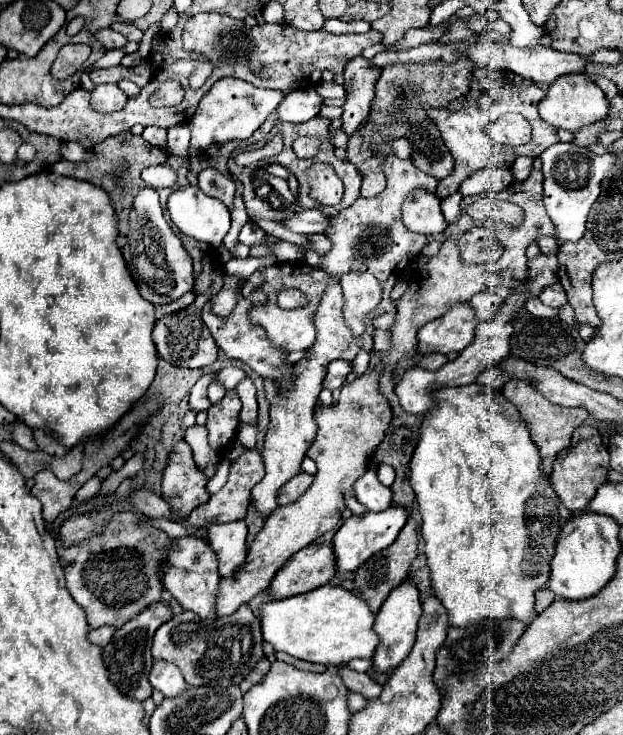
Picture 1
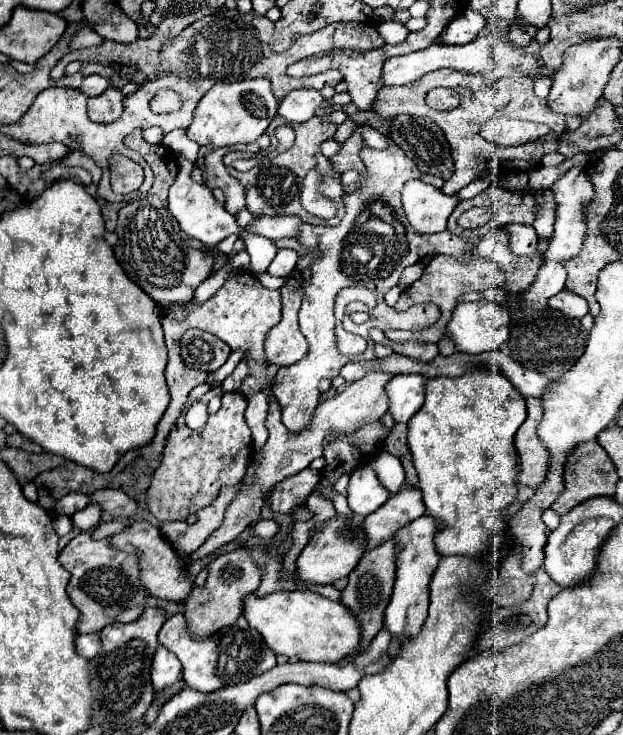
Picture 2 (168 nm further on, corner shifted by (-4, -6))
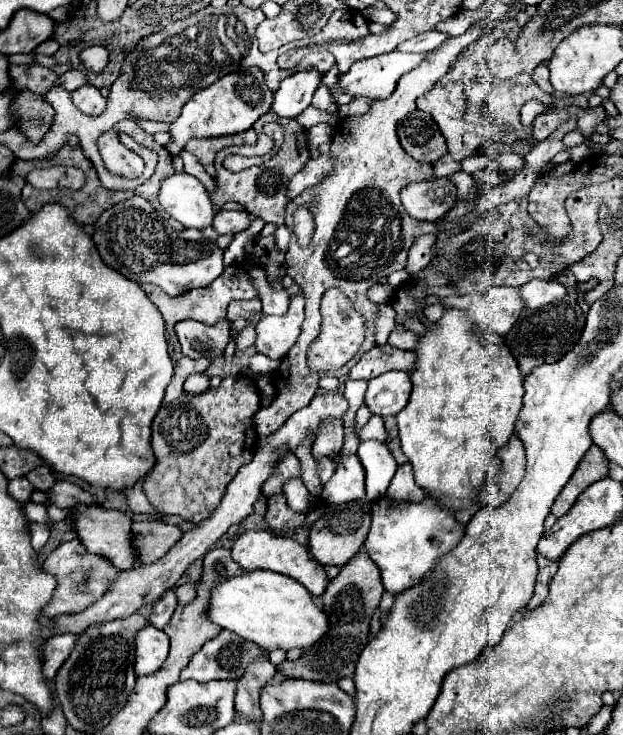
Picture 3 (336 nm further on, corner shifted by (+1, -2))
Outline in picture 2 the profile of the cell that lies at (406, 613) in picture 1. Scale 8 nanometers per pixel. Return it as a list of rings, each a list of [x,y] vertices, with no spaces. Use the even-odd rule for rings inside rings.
[[[418,517],[418,521],[412,521],[404,527],[400,527],[394,533],[394,541],[398,543],[396,549],[396,583],[394,583],[394,591],[390,597],[390,605],[386,607],[386,617],[384,617],[384,625],[388,627],[388,631],[402,641],[404,637],[414,637],[428,613],[428,587],[430,587],[430,579],[434,569],[438,567],[440,561],[440,553],[436,551],[434,545],[434,535],[440,531],[440,523],[430,517]]]

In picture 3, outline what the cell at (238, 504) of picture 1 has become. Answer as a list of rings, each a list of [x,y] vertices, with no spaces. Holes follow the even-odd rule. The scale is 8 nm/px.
[[[159,519],[133,523],[133,543],[137,547],[137,553],[141,553],[143,563],[161,559],[181,537],[183,531],[177,525],[161,523]]]

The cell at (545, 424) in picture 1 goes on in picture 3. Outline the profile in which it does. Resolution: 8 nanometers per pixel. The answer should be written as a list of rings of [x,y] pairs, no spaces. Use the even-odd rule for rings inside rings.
[[[515,433],[497,455],[501,459],[501,469],[487,481],[479,499],[479,503],[485,507],[503,505],[525,477],[525,447]]]

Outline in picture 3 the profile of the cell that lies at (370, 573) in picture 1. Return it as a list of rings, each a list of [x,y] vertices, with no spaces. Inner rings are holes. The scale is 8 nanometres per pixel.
[[[359,551],[347,565],[341,567],[341,573],[327,585],[327,591],[323,593],[323,607],[329,615],[331,629],[313,649],[305,649],[303,657],[299,661],[283,661],[279,665],[283,677],[297,677],[297,679],[309,679],[309,681],[329,681],[335,683],[341,677],[353,677],[357,657],[361,649],[367,645],[369,637],[369,623],[373,617],[373,611],[381,603],[383,595],[383,583],[379,567],[373,563],[367,551]]]

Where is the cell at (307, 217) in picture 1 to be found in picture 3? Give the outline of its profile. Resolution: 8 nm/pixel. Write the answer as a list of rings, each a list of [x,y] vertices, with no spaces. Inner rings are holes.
[[[221,211],[213,219],[213,229],[219,235],[225,233],[239,233],[251,225],[251,215],[245,211]]]

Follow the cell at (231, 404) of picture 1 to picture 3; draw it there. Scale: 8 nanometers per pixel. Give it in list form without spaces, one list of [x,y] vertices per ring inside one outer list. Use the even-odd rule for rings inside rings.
[[[229,375],[221,381],[217,389],[211,389],[203,395],[181,395],[177,401],[173,401],[167,407],[161,407],[157,417],[153,419],[153,439],[151,447],[157,457],[157,463],[151,471],[151,475],[145,479],[143,491],[149,499],[149,503],[161,513],[161,515],[179,515],[189,523],[203,521],[221,501],[229,481],[235,477],[237,469],[251,461],[253,451],[257,447],[257,433],[253,429],[253,415],[261,407],[259,403],[257,387],[253,385],[251,377],[245,375]]]

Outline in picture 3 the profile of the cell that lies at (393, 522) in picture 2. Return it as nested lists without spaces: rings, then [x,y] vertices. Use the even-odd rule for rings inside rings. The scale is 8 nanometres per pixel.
[[[405,463],[397,469],[397,473],[387,489],[385,499],[389,499],[389,501],[415,501],[415,503],[425,499],[425,493],[413,481],[413,469],[409,463]]]

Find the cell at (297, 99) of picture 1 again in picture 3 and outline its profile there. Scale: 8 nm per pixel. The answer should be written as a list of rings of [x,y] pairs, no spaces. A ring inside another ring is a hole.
[[[305,69],[289,75],[275,91],[273,111],[279,117],[297,117],[305,107],[311,105],[311,97],[319,83],[321,73],[317,73],[317,69]]]

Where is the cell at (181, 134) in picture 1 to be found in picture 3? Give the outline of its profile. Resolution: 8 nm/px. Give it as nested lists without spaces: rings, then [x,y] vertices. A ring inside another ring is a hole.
[[[175,173],[161,183],[159,203],[183,227],[203,231],[213,223],[215,209],[207,189],[187,173]]]

